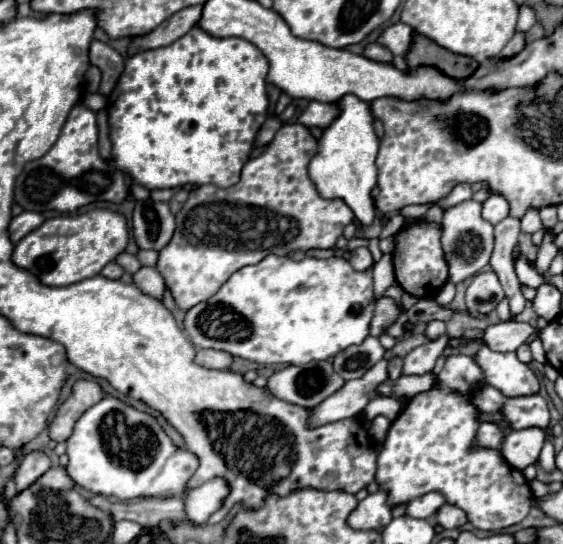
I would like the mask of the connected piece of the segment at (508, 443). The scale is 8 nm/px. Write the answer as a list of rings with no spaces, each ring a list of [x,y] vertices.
[[[542,428],[512,430],[502,442],[502,454],[506,462],[518,470],[534,464],[546,442],[546,432]]]

